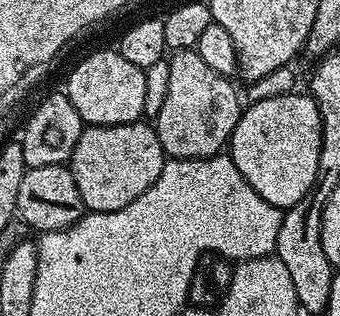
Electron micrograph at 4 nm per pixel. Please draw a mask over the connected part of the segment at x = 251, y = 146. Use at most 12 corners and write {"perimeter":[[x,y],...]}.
{"perimeter":[[272,94],[240,115],[230,156],[266,200],[316,179],[318,104]]}

